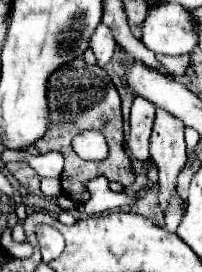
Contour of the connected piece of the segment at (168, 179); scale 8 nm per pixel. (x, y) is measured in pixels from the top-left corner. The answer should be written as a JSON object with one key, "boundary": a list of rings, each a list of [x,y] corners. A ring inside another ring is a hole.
{"boundary":[[[157,107],[155,127],[151,133],[151,161],[159,173],[159,207],[167,213],[169,201],[177,189],[177,175],[185,167],[185,125],[169,111]]]}

